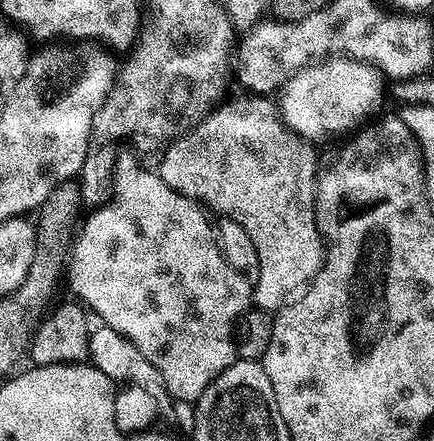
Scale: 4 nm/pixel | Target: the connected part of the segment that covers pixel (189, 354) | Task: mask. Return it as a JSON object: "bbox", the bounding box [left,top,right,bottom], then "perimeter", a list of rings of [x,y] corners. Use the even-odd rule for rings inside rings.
{"bbox":[68,158,252,402],"perimeter":[[[131,158],[121,160],[116,165],[114,170],[114,191],[111,192],[110,199],[105,204],[97,205],[91,211],[94,213],[83,222],[82,237],[75,242],[74,253],[71,256],[69,253],[68,256],[68,262],[70,258],[70,288],[79,296],[75,297],[93,315],[95,312],[102,319],[99,321],[105,327],[119,332],[128,342],[132,342],[132,346],[136,346],[136,350],[140,350],[140,354],[144,354],[144,358],[148,358],[148,362],[152,362],[152,366],[156,366],[162,384],[171,397],[175,396],[178,402],[196,402],[204,394],[207,386],[236,359],[236,353],[234,353],[236,325],[239,323],[242,313],[251,307],[252,280],[251,277],[246,277],[240,269],[233,268],[222,257],[222,252],[218,249],[218,240],[214,237],[214,228],[210,225],[209,218],[211,219],[211,217],[204,211],[203,205],[199,204],[197,200],[189,200],[182,193],[172,190],[172,186],[168,186],[160,179],[157,171],[150,169],[149,172],[148,169],[140,168],[137,164],[139,163]]]}

